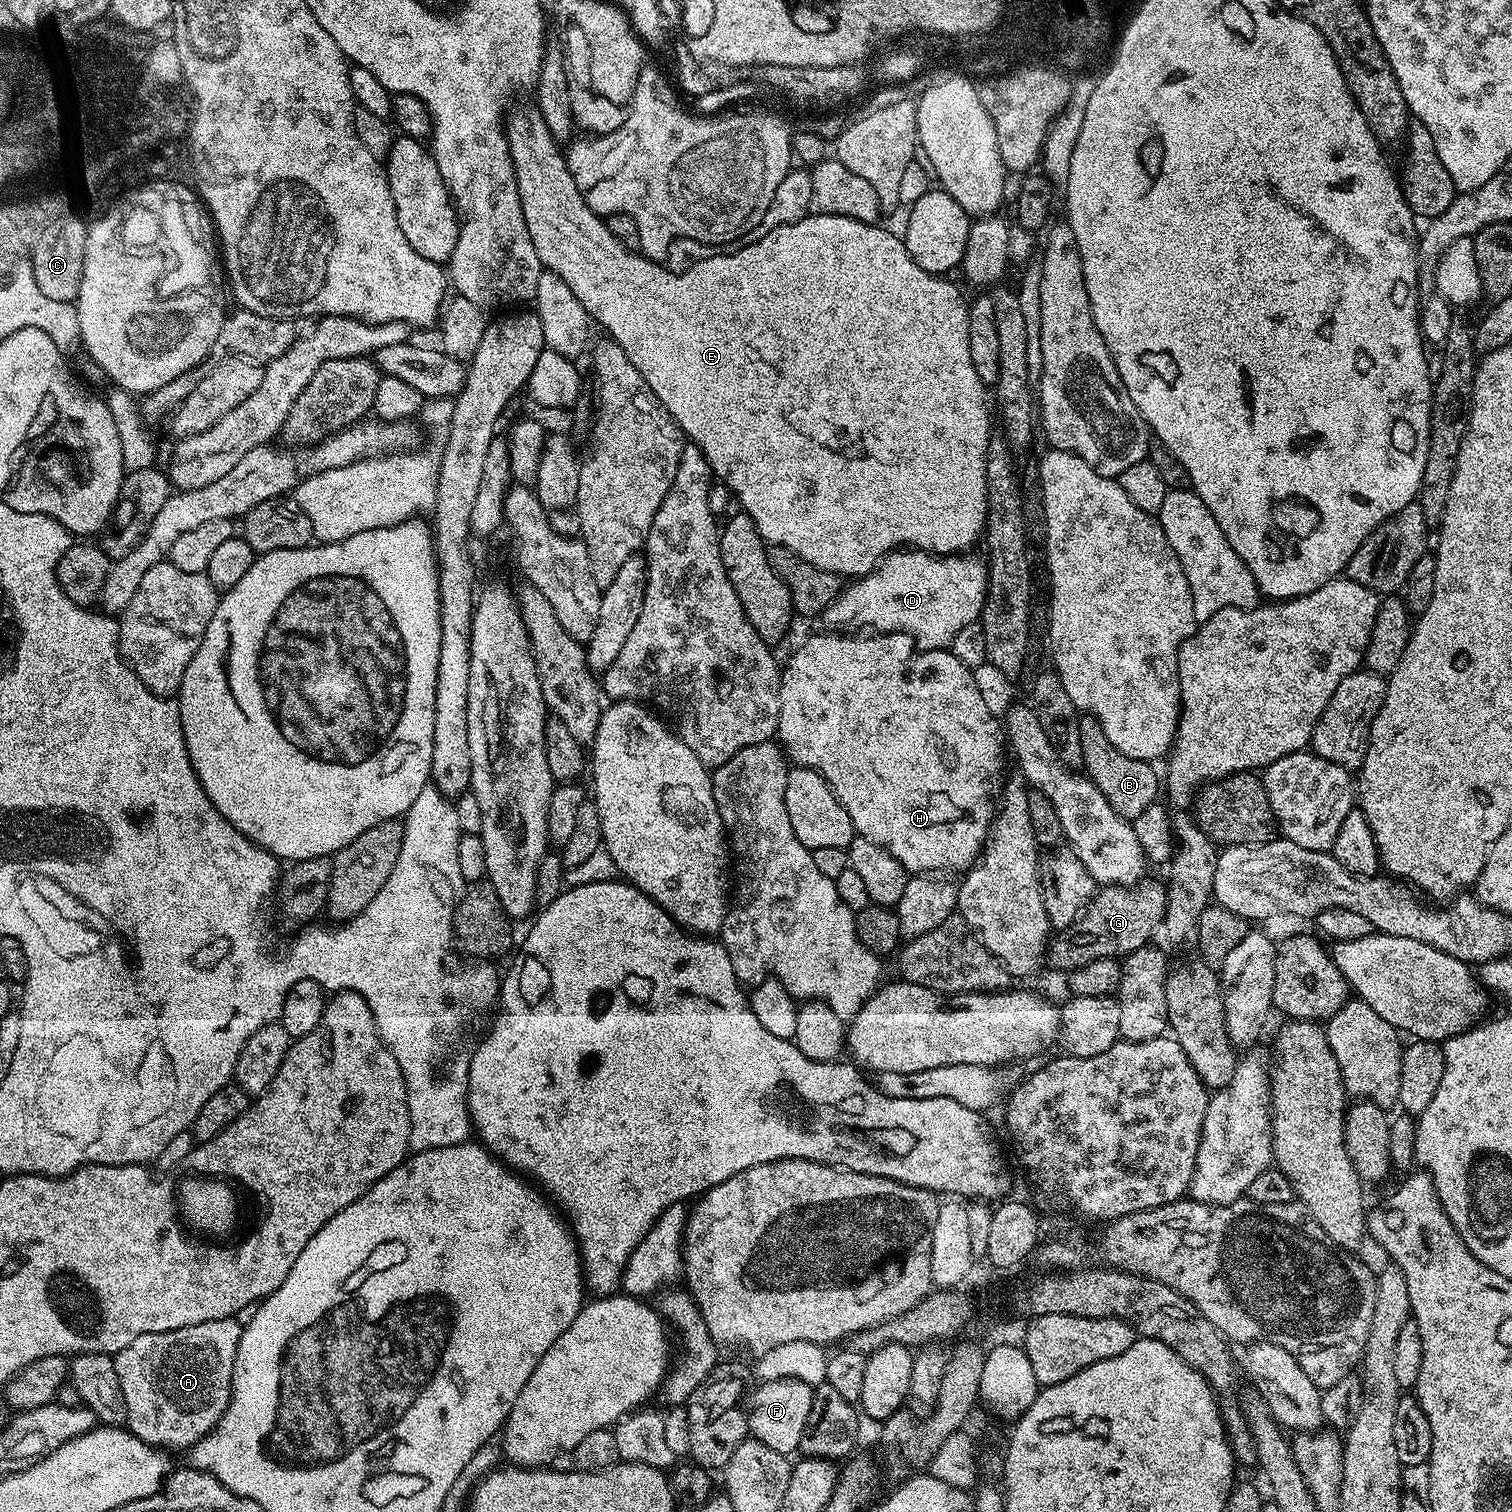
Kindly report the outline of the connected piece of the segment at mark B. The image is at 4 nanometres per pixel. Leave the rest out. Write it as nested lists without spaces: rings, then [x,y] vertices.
[[[1080,716],[1078,734],[1082,746],[1083,771],[1094,782],[1094,786],[1102,790],[1102,798],[1110,802],[1110,806],[1123,820],[1134,821],[1138,814],[1142,814],[1142,810],[1146,810],[1146,806],[1157,803],[1159,796],[1156,795],[1162,792],[1162,776],[1152,769],[1155,767],[1149,761],[1126,758],[1122,750],[1114,750],[1114,746],[1110,746],[1110,738],[1102,734],[1102,726],[1093,716]]]

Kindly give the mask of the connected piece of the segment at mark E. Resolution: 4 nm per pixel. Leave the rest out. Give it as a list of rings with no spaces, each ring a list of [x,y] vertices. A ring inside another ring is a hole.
[[[529,106],[529,108],[520,108],[517,112],[507,113],[504,136],[508,139],[508,149],[514,166],[514,178],[518,182],[518,198],[521,199],[522,216],[525,218],[526,227],[530,232],[530,239],[534,242],[534,248],[538,252],[538,258],[541,260],[543,267],[549,272],[558,274],[558,278],[562,278],[562,282],[566,282],[566,286],[570,286],[570,290],[574,290],[574,298],[578,298],[578,302],[582,302],[582,306],[588,312],[589,317],[595,323],[597,320],[602,327],[608,328],[607,335],[610,339],[618,342],[622,346],[622,350],[626,350],[626,358],[630,358],[630,362],[634,362],[638,374],[642,374],[642,378],[648,384],[649,390],[656,395],[658,402],[669,412],[672,419],[680,425],[681,433],[704,453],[706,462],[712,468],[713,477],[719,483],[728,487],[734,500],[740,504],[742,511],[754,522],[754,526],[764,540],[765,545],[790,550],[794,554],[806,558],[806,562],[810,562],[827,572],[834,572],[841,578],[859,578],[866,575],[867,572],[877,567],[885,556],[903,549],[903,544],[909,544],[909,549],[930,552],[934,556],[955,556],[975,549],[972,547],[975,546],[976,539],[979,541],[983,537],[984,526],[988,522],[986,454],[988,453],[988,438],[990,435],[990,429],[988,429],[988,404],[990,408],[990,400],[989,397],[988,400],[984,397],[986,386],[978,378],[978,374],[974,371],[974,362],[970,358],[969,301],[967,299],[964,300],[958,285],[951,284],[948,278],[943,275],[922,270],[922,266],[918,266],[918,262],[914,262],[914,258],[910,258],[903,239],[897,233],[895,236],[894,233],[880,228],[881,225],[879,223],[867,224],[866,222],[858,222],[854,218],[826,216],[823,214],[803,216],[798,222],[790,222],[786,226],[778,226],[774,230],[757,235],[755,239],[748,242],[753,242],[753,244],[745,243],[740,246],[745,246],[745,248],[737,247],[735,250],[724,250],[717,255],[706,258],[706,262],[698,262],[694,266],[690,266],[690,270],[671,272],[663,263],[649,260],[647,256],[639,251],[624,248],[622,242],[618,242],[618,238],[614,238],[614,234],[610,234],[605,217],[600,216],[594,210],[590,210],[590,206],[586,206],[586,202],[582,198],[582,194],[568,169],[565,153],[562,151],[558,141],[550,134],[550,130],[546,126],[546,122],[539,110]]]

